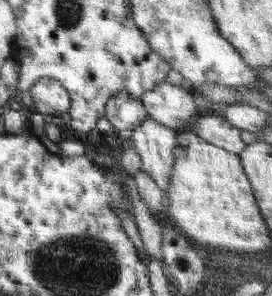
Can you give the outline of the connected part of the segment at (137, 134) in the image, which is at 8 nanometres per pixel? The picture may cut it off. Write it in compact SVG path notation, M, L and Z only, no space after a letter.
M147 117L144 122L134 127L131 131L131 140L134 144L134 149L140 155L142 161L141 170L150 176L156 185L162 188L162 191L164 191L164 205L168 207L168 179L170 179L172 169L174 168L174 149L176 148L176 137L178 132L154 121L154 119L150 117Z

